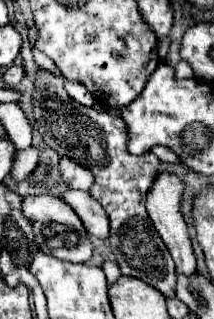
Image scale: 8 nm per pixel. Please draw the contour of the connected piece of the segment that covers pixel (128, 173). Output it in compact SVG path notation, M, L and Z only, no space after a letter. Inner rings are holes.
M38 70L34 86L34 128L60 156L78 160L78 164L92 170L96 180L90 188L90 194L110 216L108 240L122 274L144 280L146 284L158 288L166 298L174 296L174 260L162 238L158 238L158 232L154 230L146 210L146 196L160 172L160 160L152 152L142 156L130 154L126 148L130 140L126 122L110 112L96 112L94 108L78 104L66 94L62 82L50 72Z

